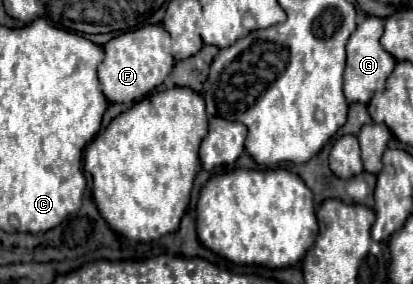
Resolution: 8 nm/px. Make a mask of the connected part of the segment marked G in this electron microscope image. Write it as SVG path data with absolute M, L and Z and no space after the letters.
M365 17L363 23L355 29L355 33L349 37L347 43L347 65L345 65L345 75L343 75L343 93L347 101L359 101L359 103L369 103L375 91L385 89L385 81L389 73L395 67L395 57L387 53L381 45L381 35L383 35L383 19L381 17Z

